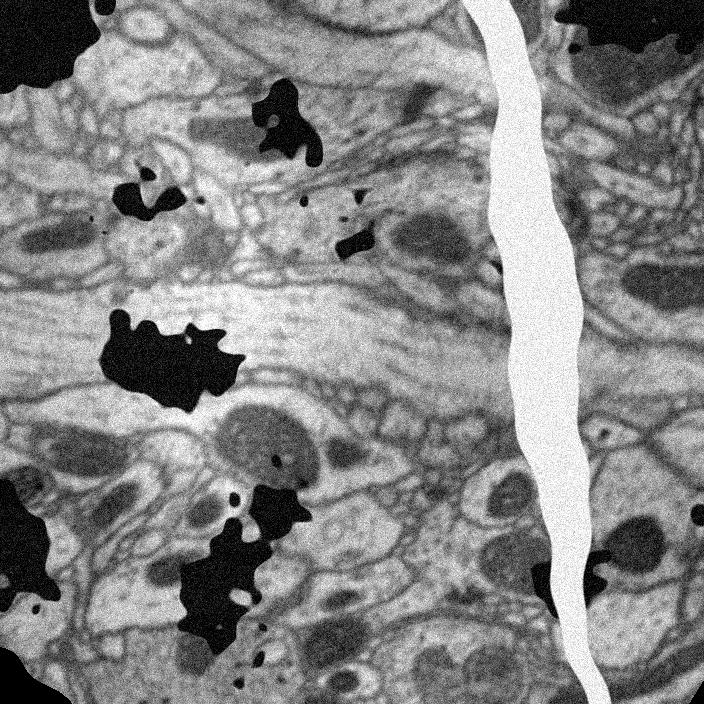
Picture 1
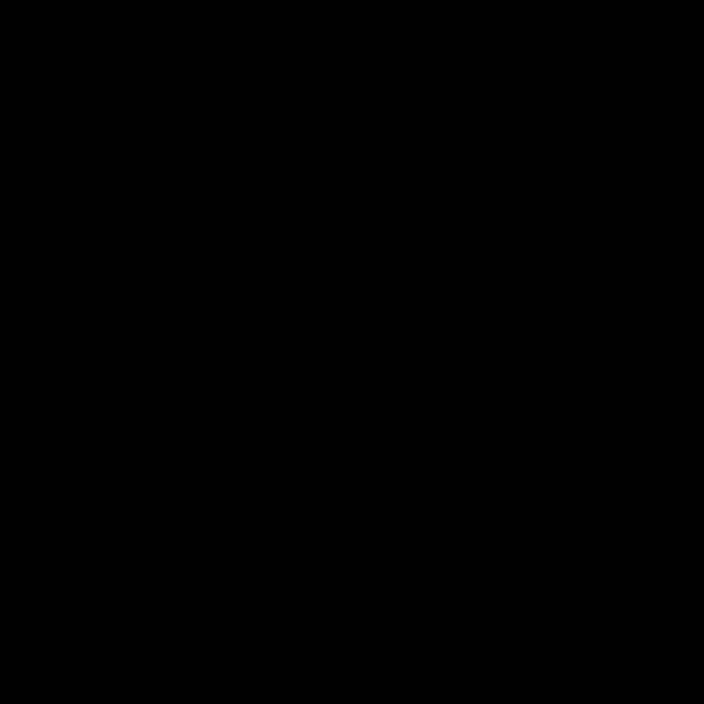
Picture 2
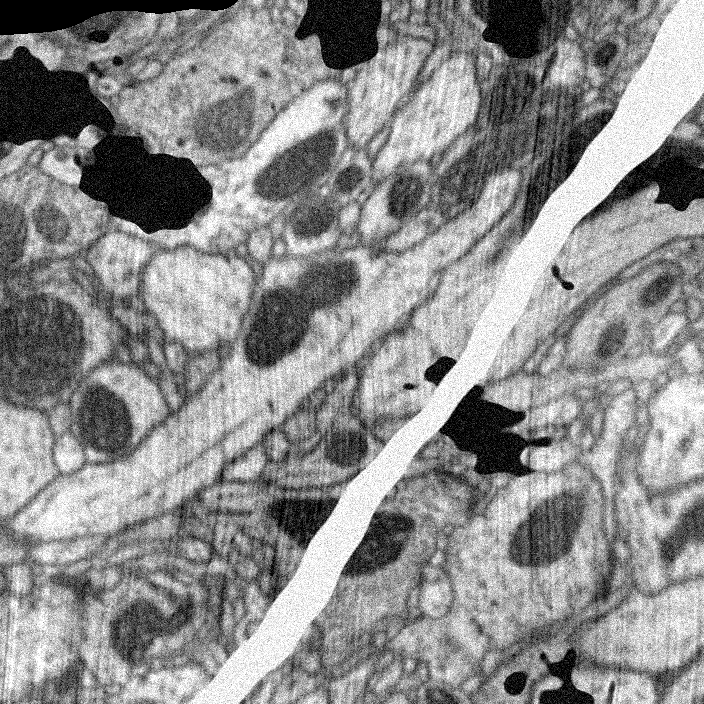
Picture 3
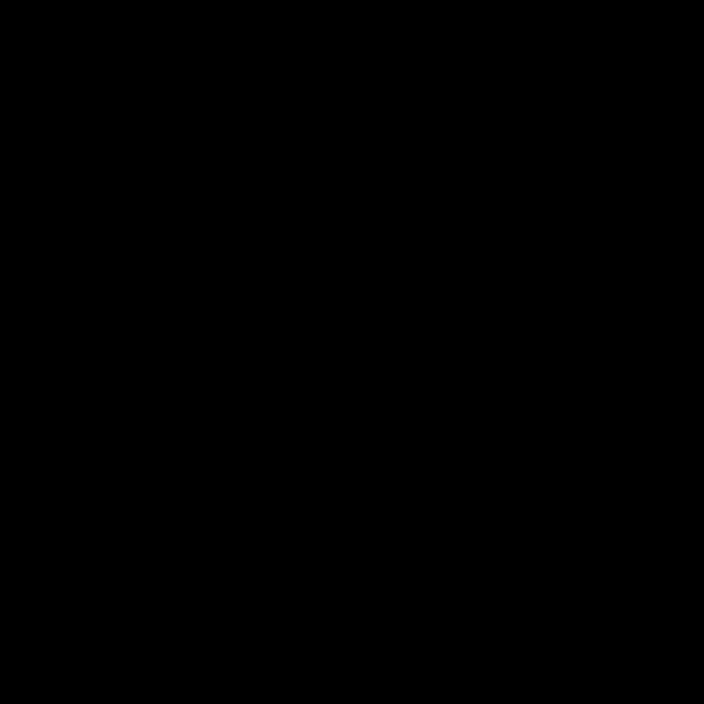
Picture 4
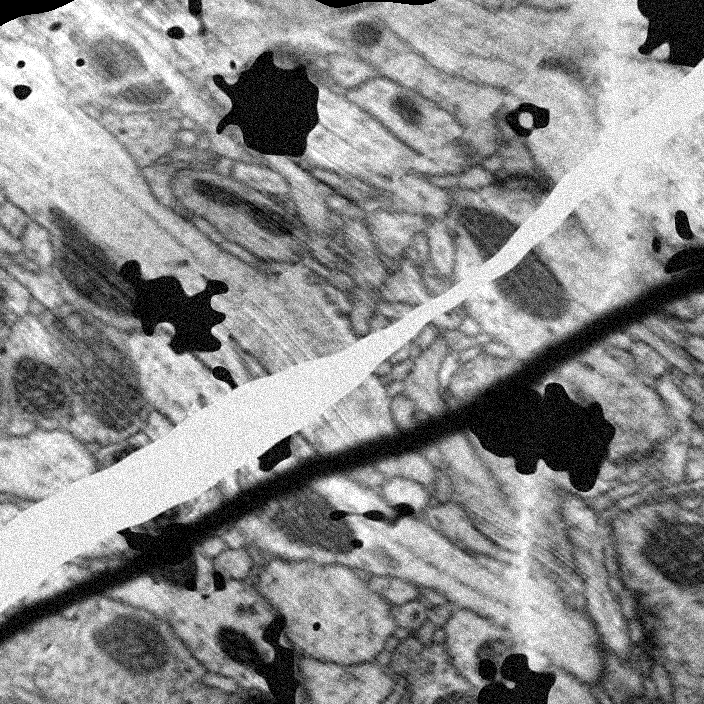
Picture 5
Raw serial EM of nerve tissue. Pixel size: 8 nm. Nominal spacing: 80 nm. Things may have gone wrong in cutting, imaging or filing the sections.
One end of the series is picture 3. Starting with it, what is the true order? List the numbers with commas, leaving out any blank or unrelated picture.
3, 5, 1

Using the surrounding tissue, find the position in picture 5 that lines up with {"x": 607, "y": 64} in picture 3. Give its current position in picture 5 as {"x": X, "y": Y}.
{"x": 7, "y": 283}

